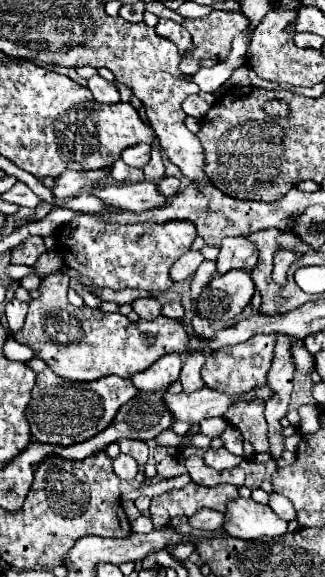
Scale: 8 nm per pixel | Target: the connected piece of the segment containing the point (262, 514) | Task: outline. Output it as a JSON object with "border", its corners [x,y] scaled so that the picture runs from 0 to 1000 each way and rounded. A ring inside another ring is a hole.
{"border":[[[732,861],[689,886],[689,917],[708,931],[732,934],[855,931],[886,920],[886,903],[862,899],[825,875]]]}

